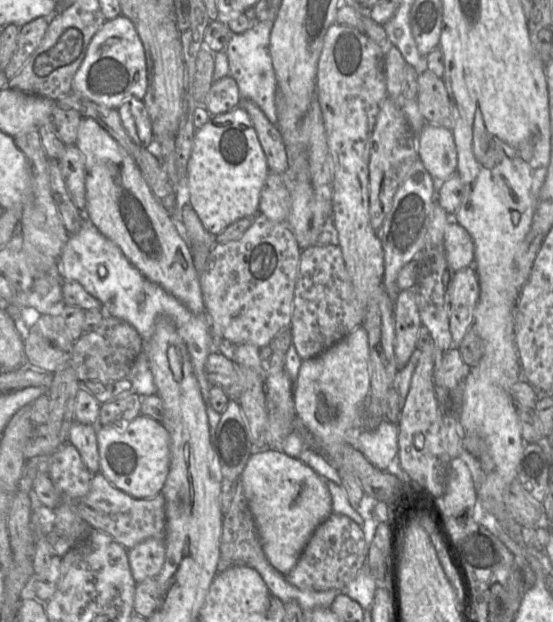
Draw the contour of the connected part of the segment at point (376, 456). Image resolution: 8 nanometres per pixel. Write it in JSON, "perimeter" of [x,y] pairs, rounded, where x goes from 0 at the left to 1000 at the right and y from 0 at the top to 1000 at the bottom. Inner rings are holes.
{"perimeter":[[[693,675],[680,690],[653,695],[637,717],[682,754],[696,756],[720,732],[720,695],[720,682]]]}

